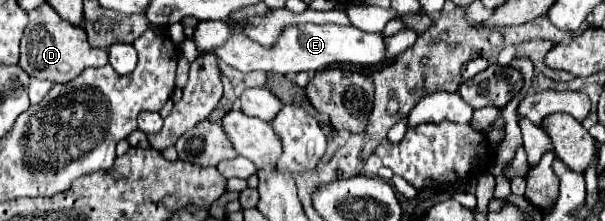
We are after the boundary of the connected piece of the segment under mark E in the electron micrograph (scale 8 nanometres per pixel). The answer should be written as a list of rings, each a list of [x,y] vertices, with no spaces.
[[[233,23],[227,41],[221,47],[211,49],[209,53],[217,55],[227,65],[239,71],[273,71],[273,73],[299,73],[299,71],[321,71],[331,63],[355,63],[371,65],[385,59],[383,33],[365,33],[357,27],[339,27],[339,25],[313,25],[313,23],[295,23],[287,25],[273,47],[263,47],[257,41],[251,41],[243,33],[243,23]]]

